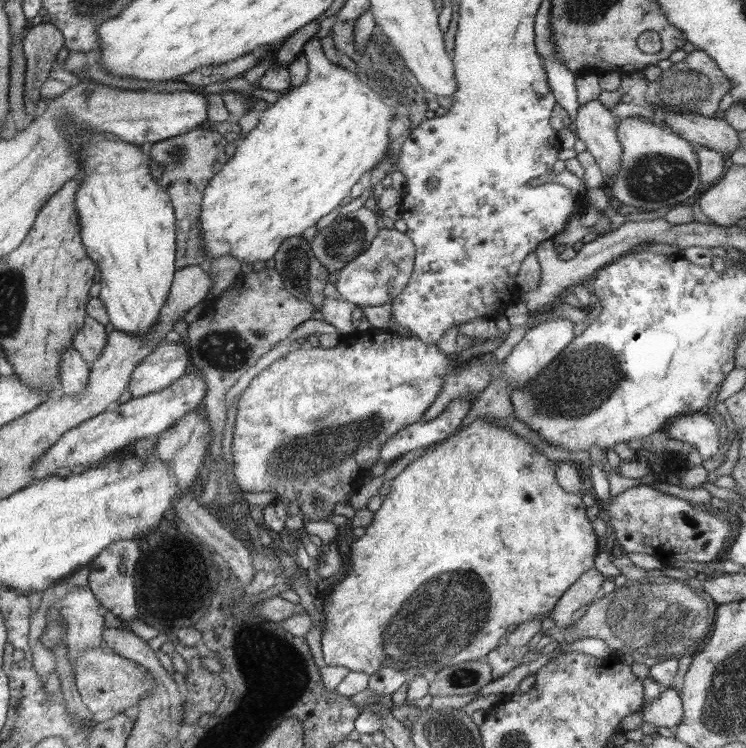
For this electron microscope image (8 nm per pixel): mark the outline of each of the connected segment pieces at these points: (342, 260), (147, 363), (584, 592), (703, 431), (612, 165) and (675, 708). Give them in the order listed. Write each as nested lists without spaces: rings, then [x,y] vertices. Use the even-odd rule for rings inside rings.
[[[364,206],[346,215],[338,215],[328,227],[316,233],[310,242],[314,257],[329,273],[337,273],[342,270],[344,265],[349,264],[368,250],[379,231],[376,225],[379,216],[380,214],[376,214]]]
[[[166,339],[154,353],[136,366],[130,383],[131,398],[146,396],[166,389],[190,371],[187,345]]]
[[[592,568],[584,573],[566,593],[560,597],[553,611],[549,614],[552,620],[555,620],[558,628],[563,630],[567,628],[576,612],[582,607],[592,604],[593,601],[601,595],[601,584],[606,577],[597,569]]]
[[[696,411],[672,418],[664,431],[674,440],[698,446],[702,459],[707,459],[718,452],[720,444],[724,443],[720,435],[728,430],[718,430],[707,412]]]
[[[598,99],[579,106],[573,130],[585,142],[604,174],[606,184],[615,178],[622,165],[623,145],[619,141],[619,118]]]
[[[674,687],[663,688],[658,699],[644,705],[642,720],[654,728],[672,728],[682,722],[683,702]]]

